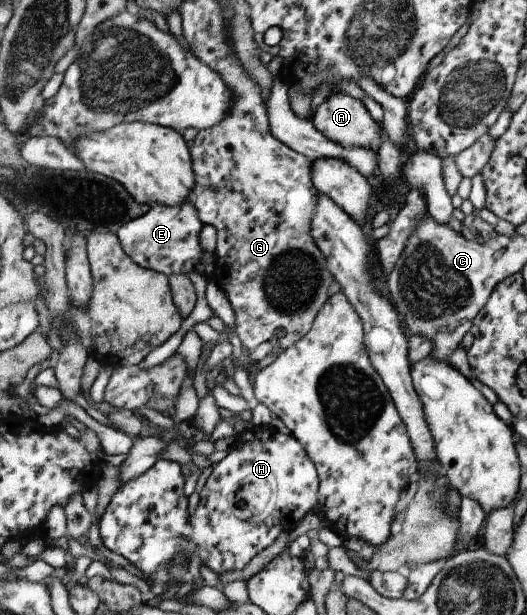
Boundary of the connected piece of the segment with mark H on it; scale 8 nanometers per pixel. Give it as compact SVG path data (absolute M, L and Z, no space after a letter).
M276 432L275 435L269 436L266 434L259 439L250 437L241 439L229 450L229 454L213 467L214 471L212 472L212 475L202 485L201 500L195 514L191 514L191 508L189 508L189 496L185 495L186 478L185 474L183 474L182 464L179 462L160 459L155 465L153 465L153 468L143 474L141 478L137 478L137 480L133 480L133 482L127 482L127 484L122 484L119 487L117 496L113 498L113 502L110 502L106 509L106 513L101 518L100 532L105 547L109 548L112 552L116 552L127 558L127 560L144 572L144 574L164 576L164 573L169 570L171 562L177 560L179 556L189 556L189 558L193 558L195 554L199 554L202 564L205 564L205 566L208 566L220 575L225 574L225 572L235 572L235 570L243 570L243 568L247 568L247 566L255 560L257 554L261 554L265 548L269 548L271 544L275 544L275 542L281 538L281 534L295 530L295 528L305 520L305 516L307 516L309 512L315 511L319 505L322 477L319 474L318 465L314 459L311 458L311 454L306 446L303 446L303 442L293 434L287 435L282 434L281 432Z

